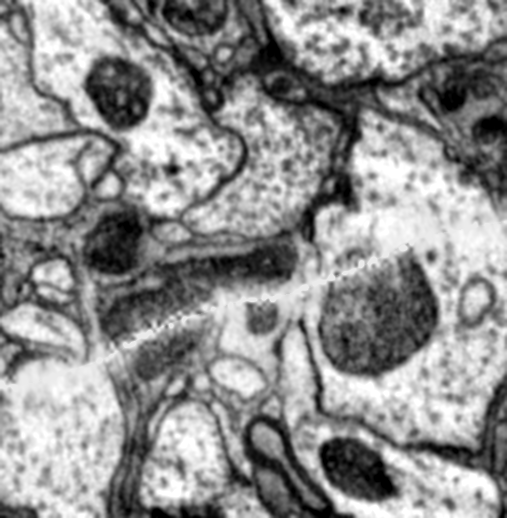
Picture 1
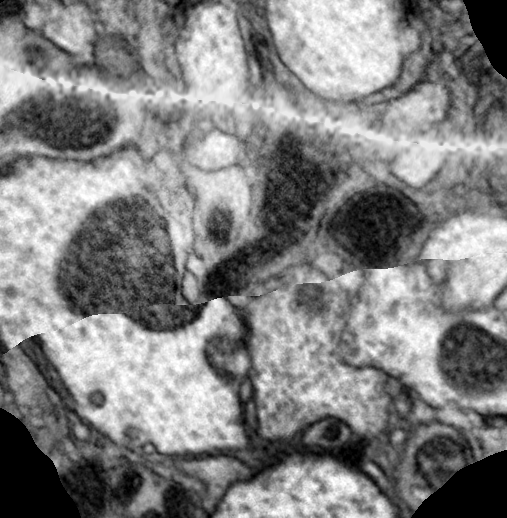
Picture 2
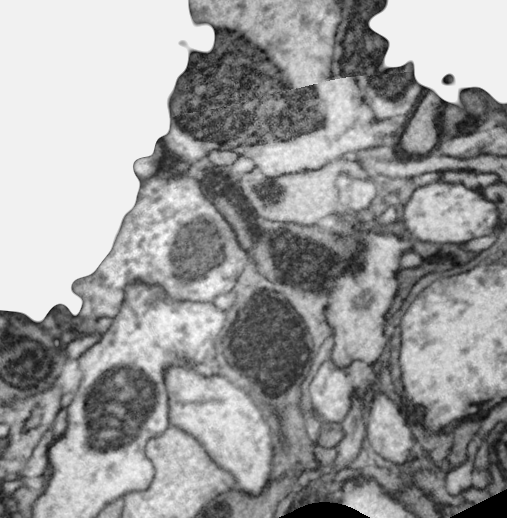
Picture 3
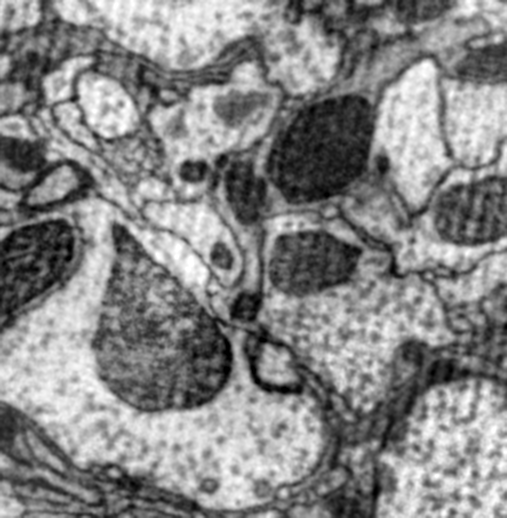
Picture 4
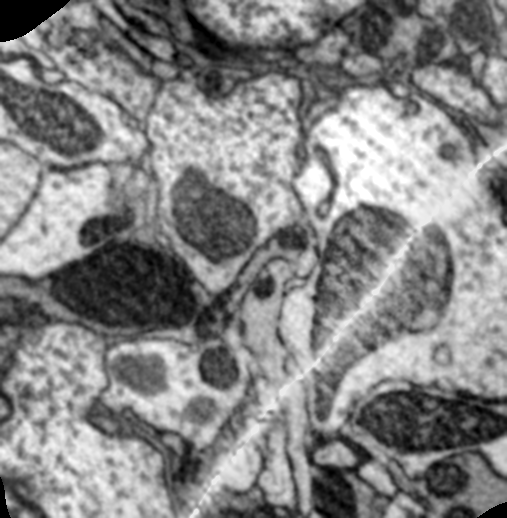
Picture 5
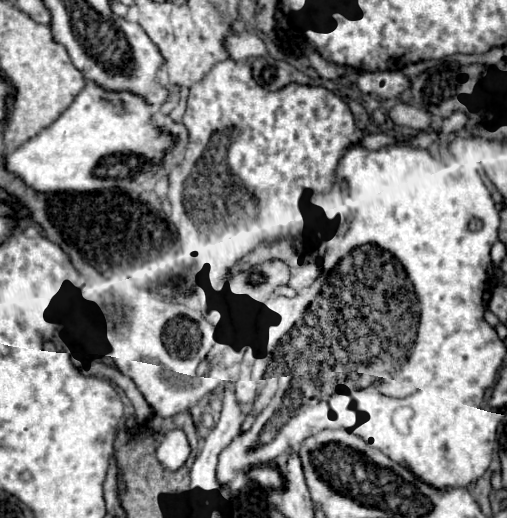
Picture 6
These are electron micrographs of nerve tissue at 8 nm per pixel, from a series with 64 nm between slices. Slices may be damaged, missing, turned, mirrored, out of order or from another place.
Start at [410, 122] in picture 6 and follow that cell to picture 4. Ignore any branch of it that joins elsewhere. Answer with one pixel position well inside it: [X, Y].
[337, 477]

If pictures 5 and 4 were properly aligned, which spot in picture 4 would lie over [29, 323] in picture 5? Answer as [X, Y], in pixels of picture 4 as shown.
[354, 57]

